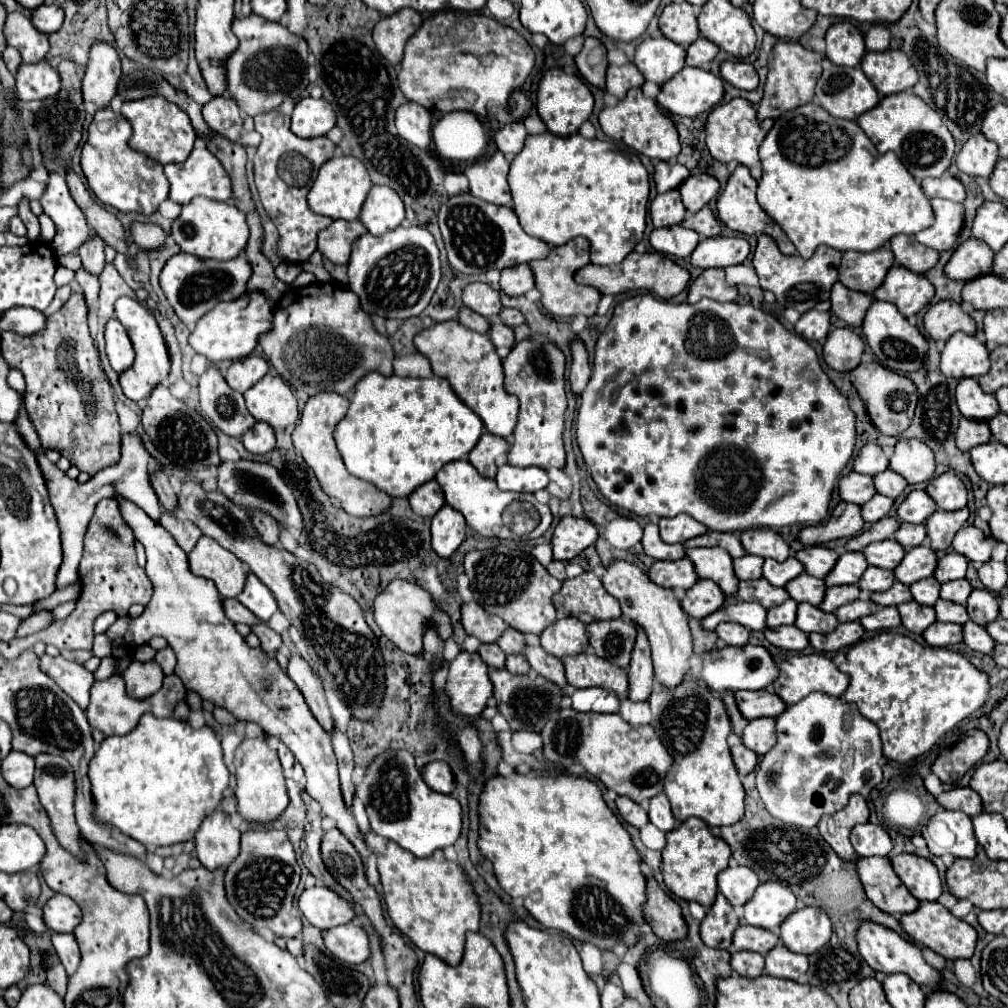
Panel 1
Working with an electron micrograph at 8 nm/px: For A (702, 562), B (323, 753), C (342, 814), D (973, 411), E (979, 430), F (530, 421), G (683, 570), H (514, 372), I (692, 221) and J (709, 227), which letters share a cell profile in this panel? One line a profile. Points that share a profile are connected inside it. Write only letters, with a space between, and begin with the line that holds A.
A
B C
D
E
F H
G
I J

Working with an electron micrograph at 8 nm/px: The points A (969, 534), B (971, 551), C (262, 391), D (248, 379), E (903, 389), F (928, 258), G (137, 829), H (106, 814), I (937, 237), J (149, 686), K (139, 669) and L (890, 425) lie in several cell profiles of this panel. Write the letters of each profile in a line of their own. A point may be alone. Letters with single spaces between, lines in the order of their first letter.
A B
C
D
E L
F
G H
I
J K

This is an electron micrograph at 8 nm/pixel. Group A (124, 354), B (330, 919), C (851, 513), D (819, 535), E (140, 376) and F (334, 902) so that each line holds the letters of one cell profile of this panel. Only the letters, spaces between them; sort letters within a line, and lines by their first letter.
A
B F
C D
E

